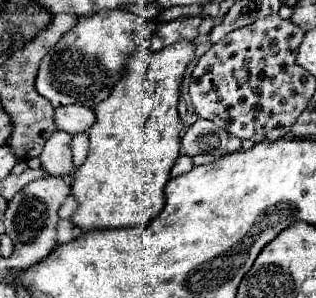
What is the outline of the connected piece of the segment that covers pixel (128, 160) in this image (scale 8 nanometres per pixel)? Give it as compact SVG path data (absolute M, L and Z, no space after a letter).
M182 41L158 53L134 53L128 59L126 77L106 101L96 105L94 113L98 119L88 131L88 157L74 169L72 197L78 203L70 219L74 227L82 231L146 227L162 211L164 185L180 157L178 91L194 49L192 41Z

